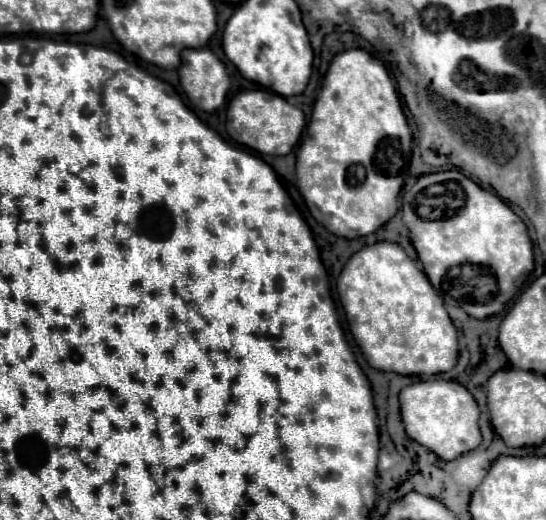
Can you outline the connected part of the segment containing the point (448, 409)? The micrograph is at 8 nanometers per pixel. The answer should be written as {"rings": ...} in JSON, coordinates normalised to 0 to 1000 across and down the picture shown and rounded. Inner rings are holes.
{"rings":[[[784,729],[740,744],[733,752],[733,790],[747,840],[813,887],[828,887],[846,871],[872,863],[883,848],[875,821],[875,779],[861,752],[839,733]]]}

